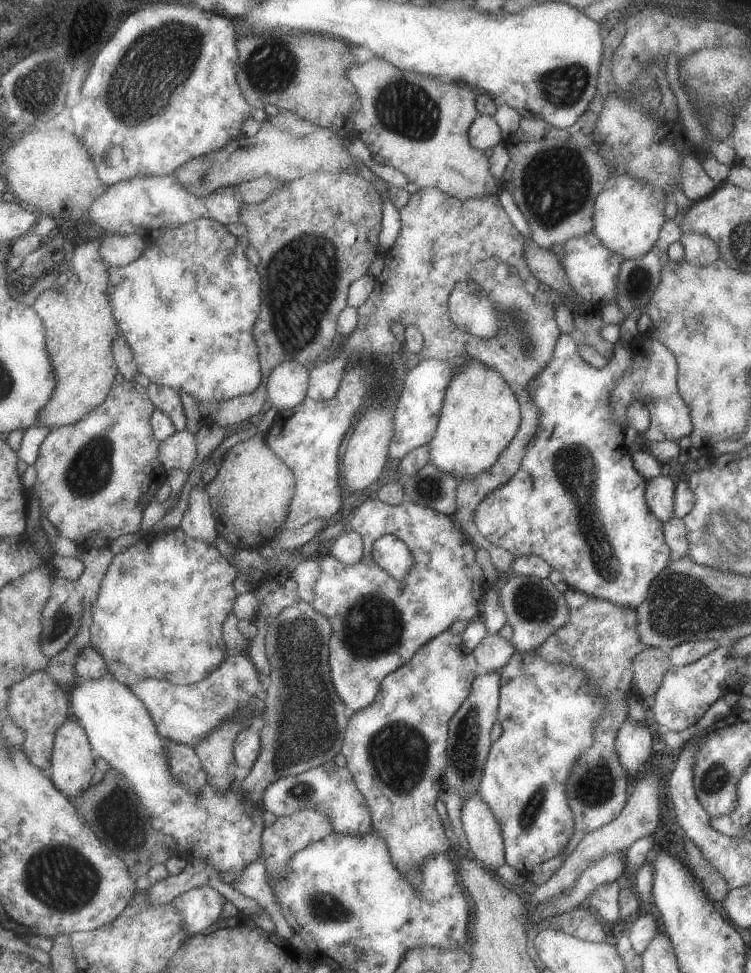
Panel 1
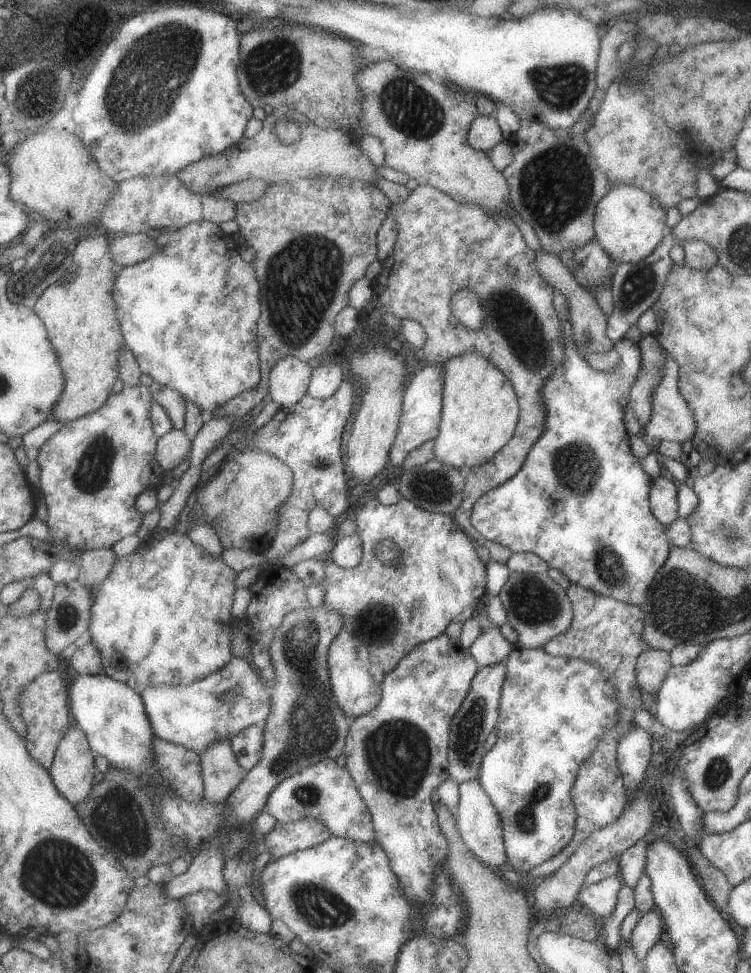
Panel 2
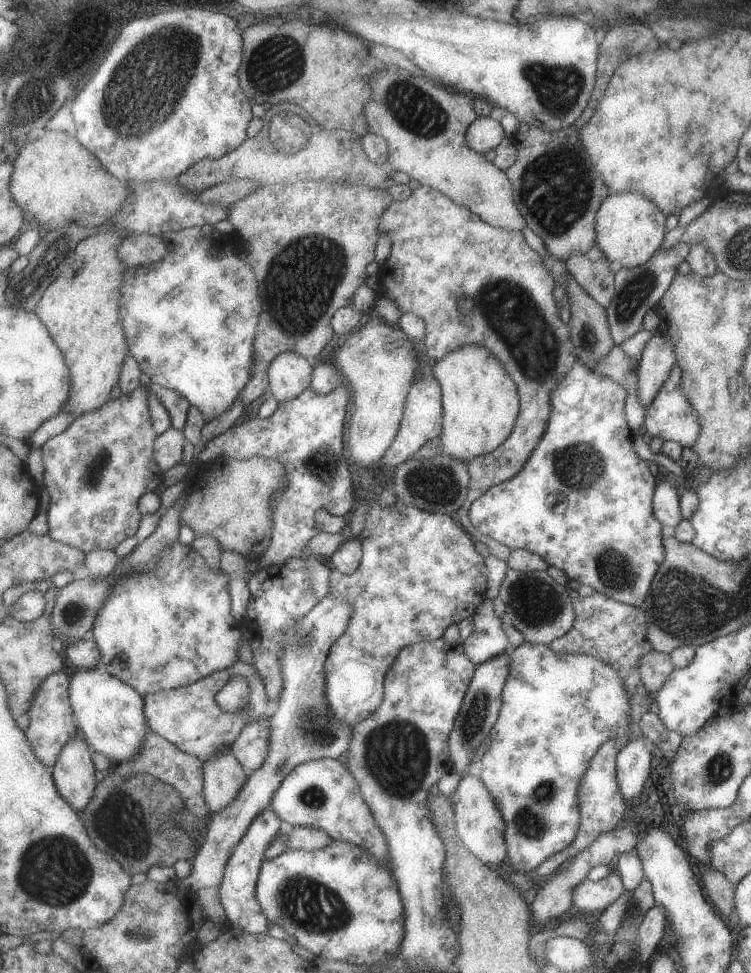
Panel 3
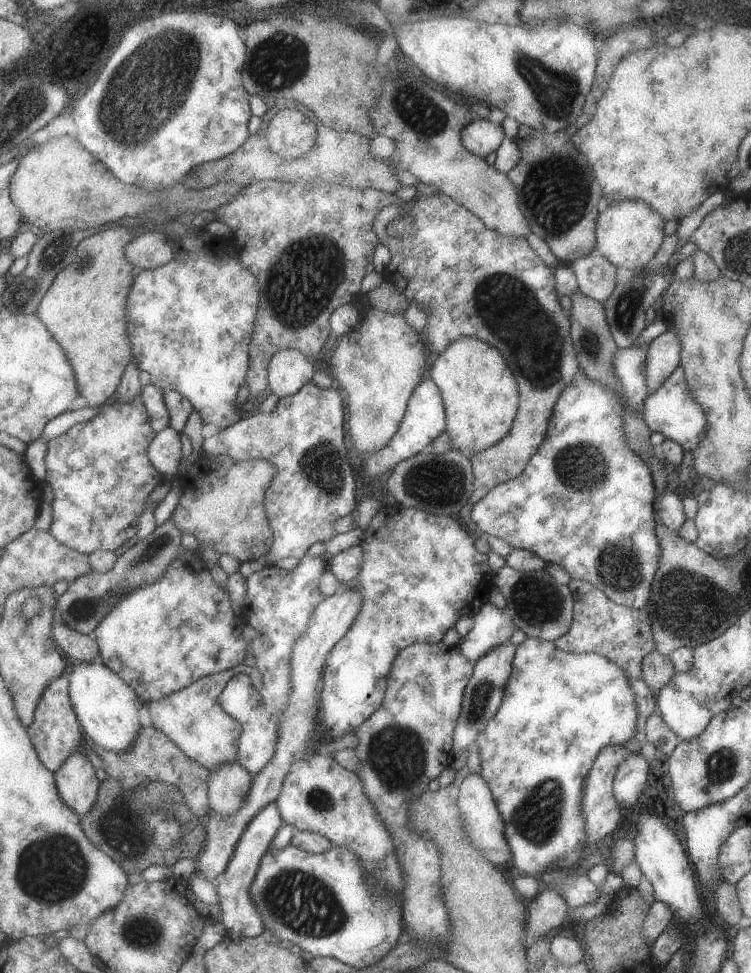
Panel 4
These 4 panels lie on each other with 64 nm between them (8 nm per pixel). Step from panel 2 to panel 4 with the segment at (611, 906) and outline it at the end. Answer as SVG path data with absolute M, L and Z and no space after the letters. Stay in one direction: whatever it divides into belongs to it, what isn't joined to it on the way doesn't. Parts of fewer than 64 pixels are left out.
M561 868L551 870L543 876L543 882L547 888L557 890L571 908L581 908L587 904L595 904L599 896L609 896L613 902L617 900L617 892L623 892L625 880L617 870L613 870L603 886L597 886L591 882L589 874L575 874L575 872L565 872Z

